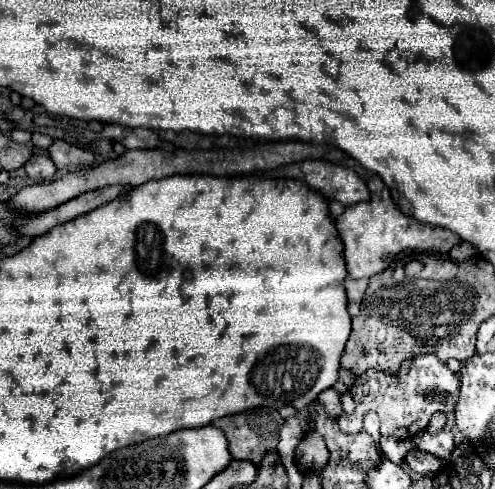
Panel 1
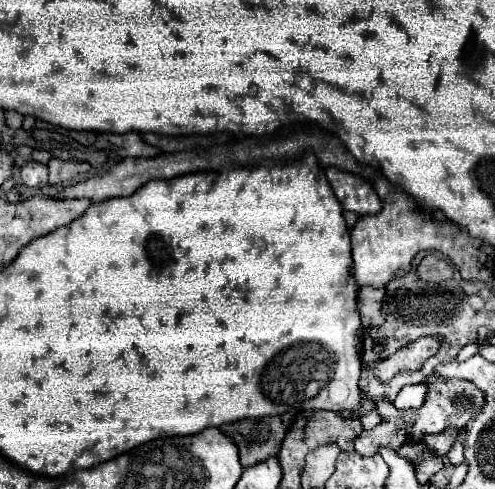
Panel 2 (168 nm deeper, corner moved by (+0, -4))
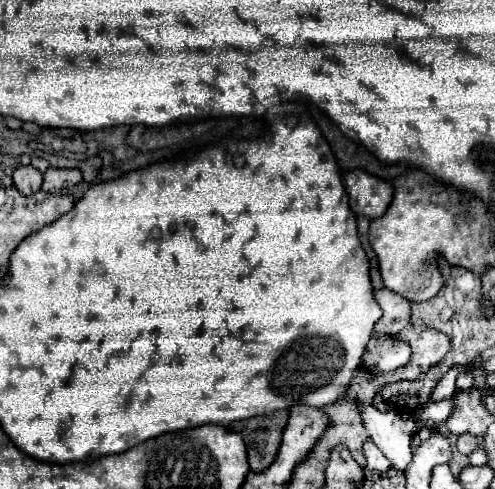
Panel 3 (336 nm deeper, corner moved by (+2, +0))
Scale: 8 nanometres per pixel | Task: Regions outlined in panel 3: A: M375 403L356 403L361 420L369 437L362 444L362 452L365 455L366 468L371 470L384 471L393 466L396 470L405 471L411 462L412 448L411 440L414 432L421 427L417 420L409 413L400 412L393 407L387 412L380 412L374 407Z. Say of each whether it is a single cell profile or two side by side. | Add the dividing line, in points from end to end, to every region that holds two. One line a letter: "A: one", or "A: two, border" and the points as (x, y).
A: two, border (369, 436), (380, 451), (391, 465)

